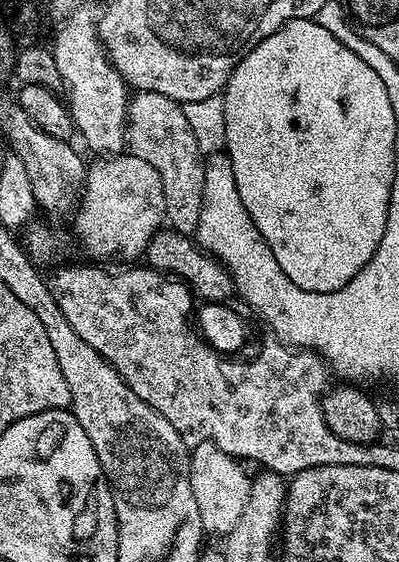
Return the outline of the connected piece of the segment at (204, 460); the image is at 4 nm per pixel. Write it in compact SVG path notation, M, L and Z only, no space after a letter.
M210 442L192 447L189 455L189 475L191 476L191 492L195 492L195 505L199 507L199 520L203 524L205 534L226 536L235 528L236 521L246 508L250 490L250 475L245 475L246 467L239 464L223 448Z

